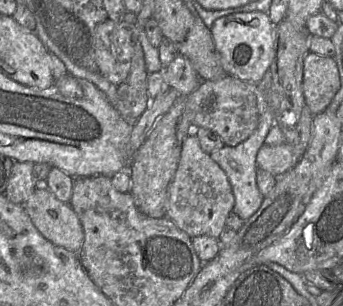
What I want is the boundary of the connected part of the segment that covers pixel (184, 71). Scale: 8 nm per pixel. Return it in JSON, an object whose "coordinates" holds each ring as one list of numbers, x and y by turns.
{"coordinates":[[181,54,160,71,168,86,180,95,188,95,201,81,189,59]]}

